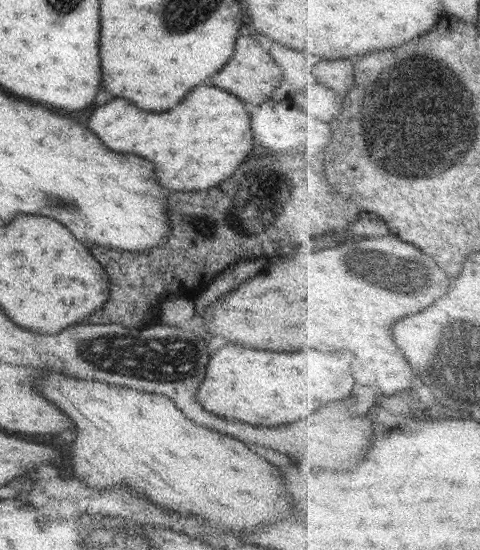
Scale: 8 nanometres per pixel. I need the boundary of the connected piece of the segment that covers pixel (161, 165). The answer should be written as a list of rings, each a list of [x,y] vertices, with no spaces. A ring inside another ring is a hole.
[[[198,86],[170,112],[156,114],[144,112],[124,98],[114,98],[92,112],[90,126],[110,150],[130,152],[152,162],[156,180],[168,190],[208,190],[232,176],[252,150],[250,116],[244,104],[214,86]]]

